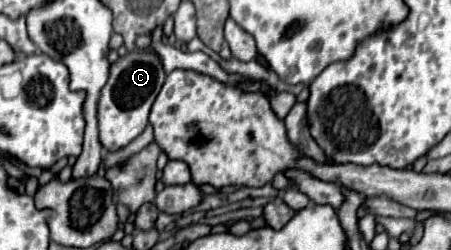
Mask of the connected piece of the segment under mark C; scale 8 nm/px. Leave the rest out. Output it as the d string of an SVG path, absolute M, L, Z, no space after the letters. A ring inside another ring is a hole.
M134 50L122 56L116 64L110 66L110 78L102 88L102 96L98 102L98 126L100 126L100 142L106 150L114 152L130 144L148 124L150 106L164 84L164 70L156 54L148 50Z

